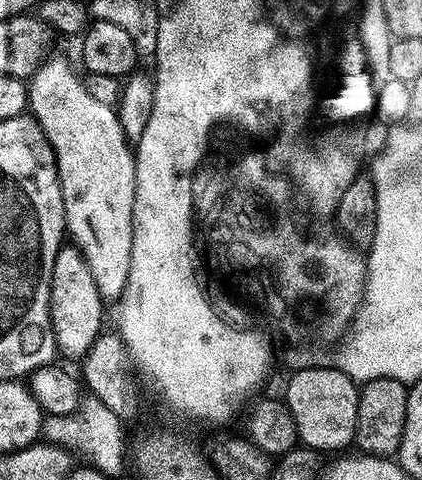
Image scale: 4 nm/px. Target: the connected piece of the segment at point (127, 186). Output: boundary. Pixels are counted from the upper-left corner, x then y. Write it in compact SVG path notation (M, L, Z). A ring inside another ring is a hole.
M46 60L35 74L32 75L28 82L29 86L29 104L28 112L36 117L37 122L41 124L41 130L44 131L45 137L49 140L49 146L53 149L53 154L57 160L57 170L59 171L59 179L61 180L61 190L63 191L63 207L65 208L65 228L68 236L71 238L72 244L83 255L83 259L87 263L87 267L91 267L91 279L95 279L95 287L99 291L102 302L112 303L120 302L123 291L127 287L127 275L131 271L131 245L133 243L133 208L135 207L135 171L137 170L137 159L131 143L123 135L123 127L117 118L116 108L107 103L99 103L91 96L87 95L87 89L79 76L73 74L73 69L65 61L49 61Z

